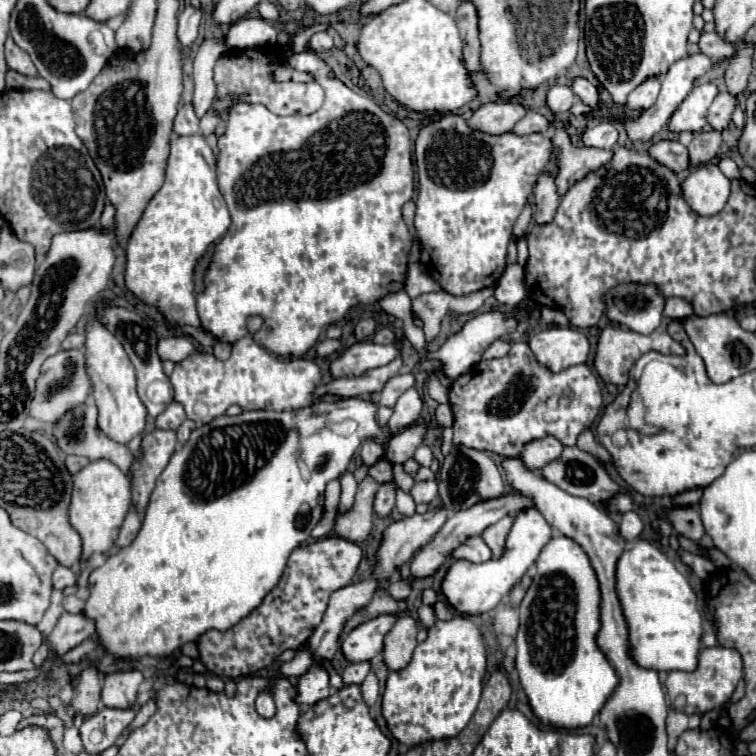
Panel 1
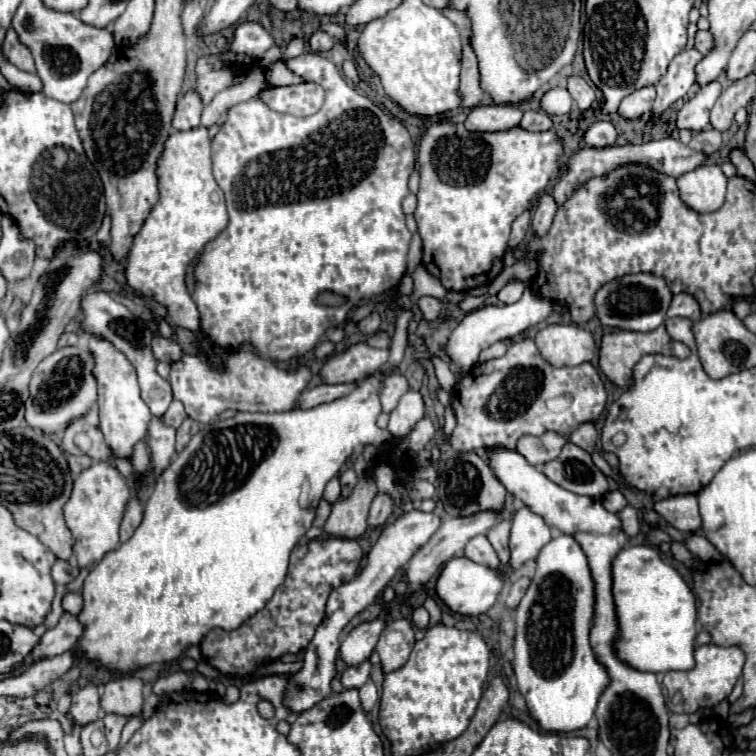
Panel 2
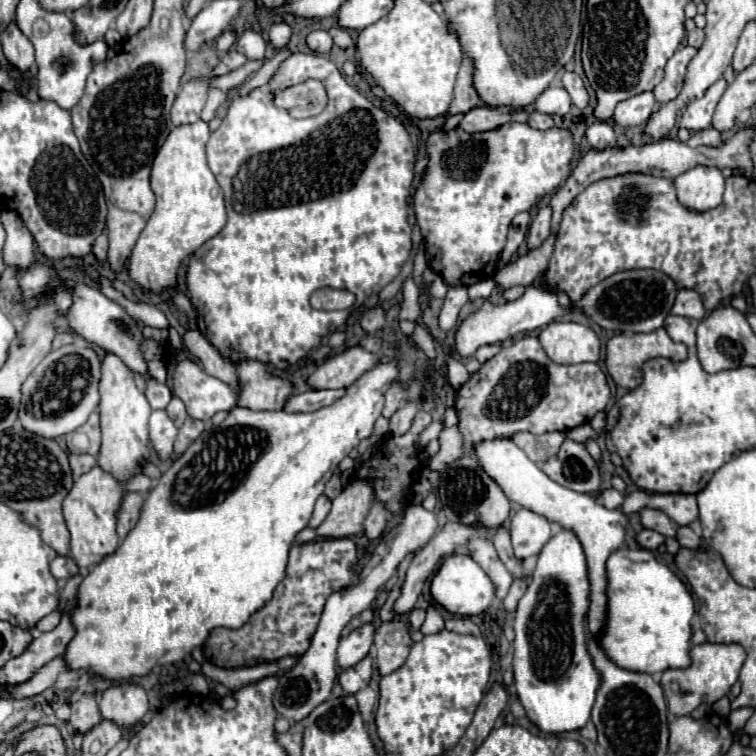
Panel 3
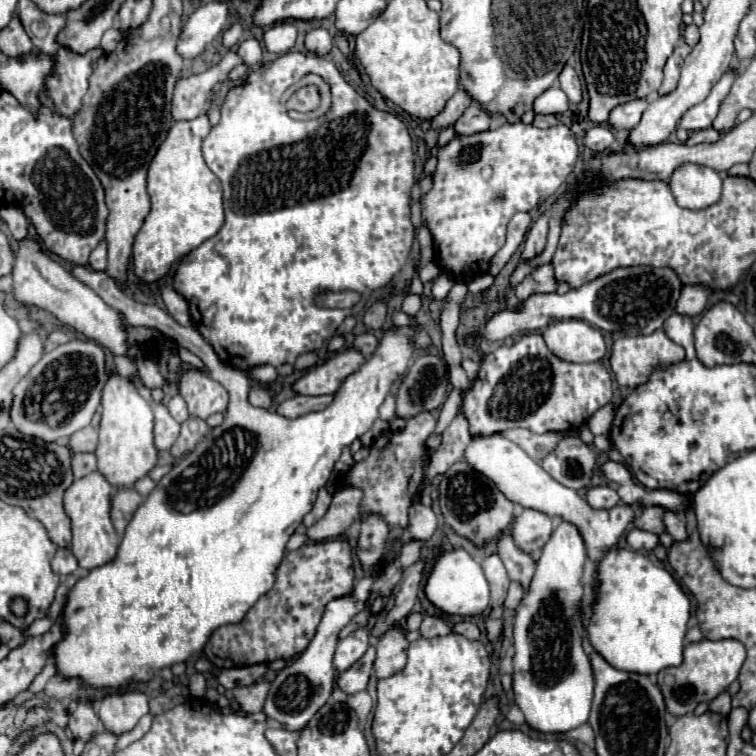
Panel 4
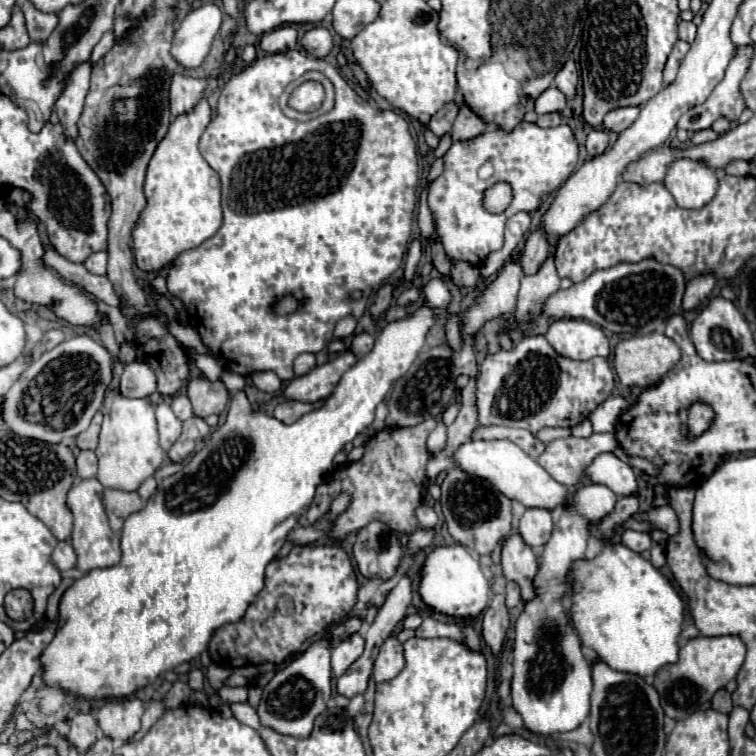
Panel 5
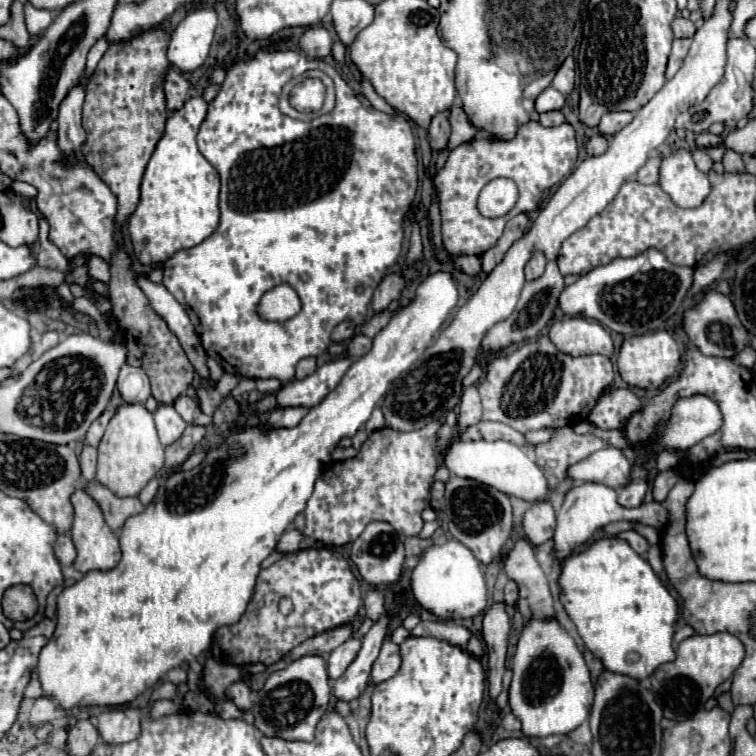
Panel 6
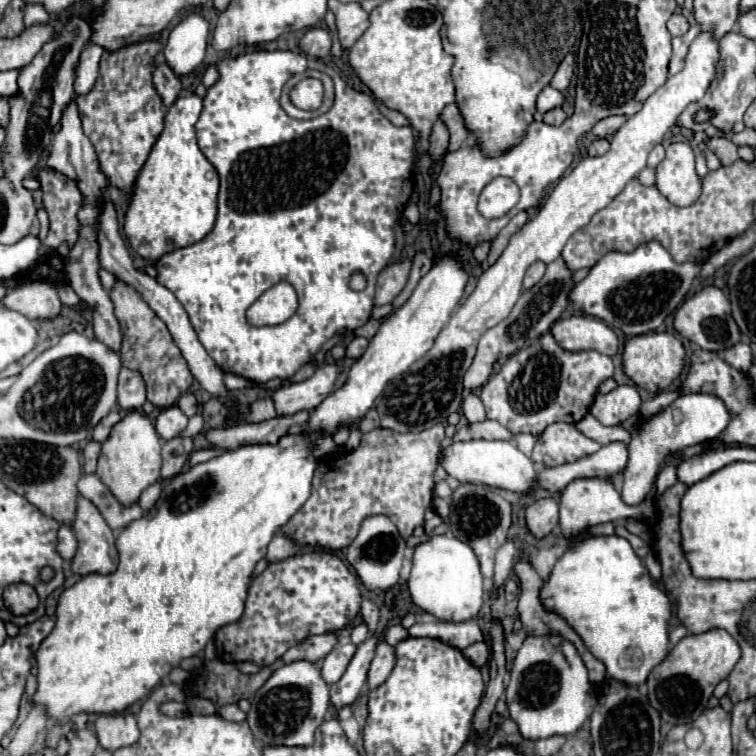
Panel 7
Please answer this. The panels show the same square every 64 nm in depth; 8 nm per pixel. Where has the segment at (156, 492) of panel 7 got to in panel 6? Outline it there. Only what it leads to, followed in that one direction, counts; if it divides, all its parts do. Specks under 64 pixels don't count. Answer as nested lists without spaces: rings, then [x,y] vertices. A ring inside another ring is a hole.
[[[152,478],[142,490],[140,490],[140,494],[138,494],[138,498],[142,500],[142,504],[146,506],[154,496],[156,496],[156,490],[158,490],[158,480],[156,478]]]

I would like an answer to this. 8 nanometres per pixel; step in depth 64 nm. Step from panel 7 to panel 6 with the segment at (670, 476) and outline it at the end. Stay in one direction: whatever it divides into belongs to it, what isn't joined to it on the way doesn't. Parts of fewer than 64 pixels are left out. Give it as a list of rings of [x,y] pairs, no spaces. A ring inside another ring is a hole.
[[[668,470],[668,472],[662,472],[656,476],[654,480],[654,486],[652,486],[652,494],[654,494],[654,500],[656,502],[664,502],[670,488],[678,482],[678,472],[676,470]]]

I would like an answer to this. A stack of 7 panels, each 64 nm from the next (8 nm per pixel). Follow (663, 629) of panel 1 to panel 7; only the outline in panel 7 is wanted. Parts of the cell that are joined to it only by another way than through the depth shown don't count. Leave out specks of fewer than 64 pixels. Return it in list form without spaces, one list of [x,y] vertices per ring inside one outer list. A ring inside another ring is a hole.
[[[616,534],[582,538],[554,564],[540,596],[548,610],[568,620],[586,648],[604,662],[608,676],[614,680],[640,686],[646,682],[648,672],[666,660],[670,652],[670,598],[652,580],[628,540]]]

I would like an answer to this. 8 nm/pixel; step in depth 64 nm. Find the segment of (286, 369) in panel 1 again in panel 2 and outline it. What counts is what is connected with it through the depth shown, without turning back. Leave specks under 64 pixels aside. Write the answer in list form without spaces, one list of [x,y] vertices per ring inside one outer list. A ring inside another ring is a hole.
[[[244,342],[228,356],[222,370],[216,370],[206,356],[186,354],[172,364],[168,380],[174,398],[184,404],[188,418],[200,424],[210,424],[226,408],[236,408],[242,412],[290,412],[298,408],[300,396],[312,380],[312,370],[304,364],[296,366],[292,372],[284,370],[276,362],[262,358],[252,344]]]

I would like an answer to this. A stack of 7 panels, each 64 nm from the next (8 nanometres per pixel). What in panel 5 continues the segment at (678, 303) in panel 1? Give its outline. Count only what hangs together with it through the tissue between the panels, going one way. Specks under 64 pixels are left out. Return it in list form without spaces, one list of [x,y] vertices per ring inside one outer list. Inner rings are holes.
[[[706,274],[706,276],[698,276],[694,280],[690,280],[686,284],[686,292],[684,292],[684,300],[682,300],[682,310],[696,310],[702,302],[706,302],[714,290],[714,276]]]

